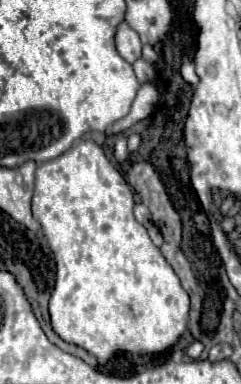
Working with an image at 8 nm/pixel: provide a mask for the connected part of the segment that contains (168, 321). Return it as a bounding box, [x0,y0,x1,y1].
[32,141,190,365]

